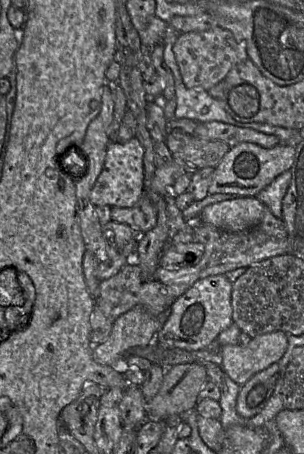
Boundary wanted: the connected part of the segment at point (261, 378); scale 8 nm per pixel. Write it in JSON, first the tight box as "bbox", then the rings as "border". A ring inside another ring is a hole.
{"bbox":[237,363,280,418],"border":[[[274,363],[254,375],[241,386],[237,413],[243,418],[252,418],[260,413],[272,397],[280,377],[279,363]]]}

